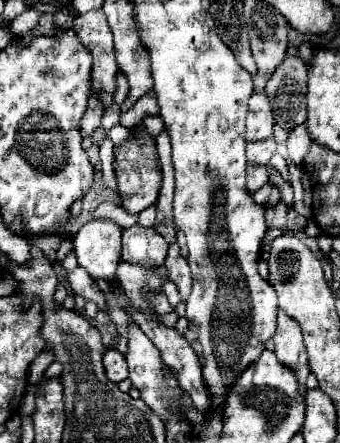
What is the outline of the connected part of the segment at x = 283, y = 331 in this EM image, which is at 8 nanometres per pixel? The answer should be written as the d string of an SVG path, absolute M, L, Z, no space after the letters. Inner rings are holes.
M277 309L277 333L273 337L275 341L275 355L277 359L291 367L299 377L299 389L305 393L305 379L309 375L309 359L303 343L303 333L299 323L291 319L285 311Z

